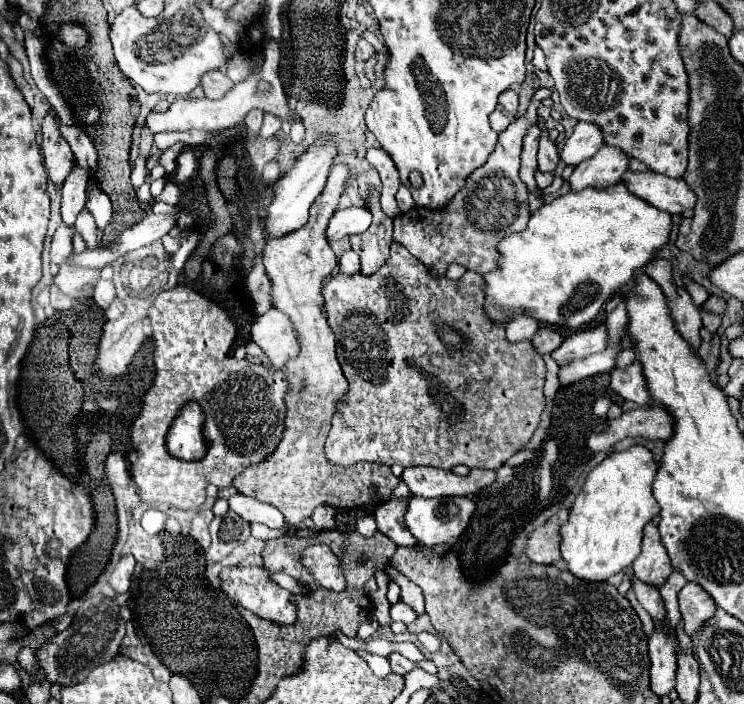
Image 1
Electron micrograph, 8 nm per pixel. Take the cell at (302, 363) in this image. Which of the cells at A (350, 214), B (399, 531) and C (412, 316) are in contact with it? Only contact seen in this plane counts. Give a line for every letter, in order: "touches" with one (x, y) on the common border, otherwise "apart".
A: touches (326, 227)
B: touches (383, 502)
C: touches (345, 394)

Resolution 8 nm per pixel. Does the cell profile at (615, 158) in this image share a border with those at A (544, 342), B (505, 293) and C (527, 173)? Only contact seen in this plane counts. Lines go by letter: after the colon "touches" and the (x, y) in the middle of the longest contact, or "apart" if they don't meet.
A: apart
B: touches (595, 188)
C: apart

